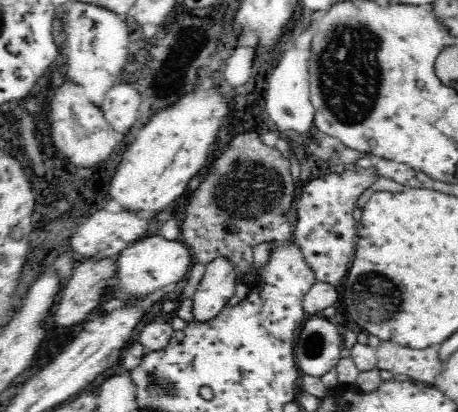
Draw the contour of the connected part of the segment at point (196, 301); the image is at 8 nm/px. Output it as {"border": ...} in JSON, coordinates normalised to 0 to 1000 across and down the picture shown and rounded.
{"border":[[[476,621],[450,641],[450,658],[421,716],[424,777],[454,779],[472,769],[515,716],[515,641],[493,621]]]}

